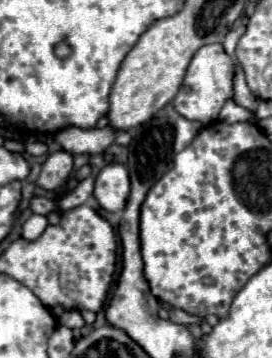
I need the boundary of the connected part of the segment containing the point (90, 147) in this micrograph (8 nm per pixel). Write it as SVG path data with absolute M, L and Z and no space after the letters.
M67 127L53 135L53 141L63 145L69 153L79 155L99 155L105 153L105 149L113 143L115 131L111 127L103 129L79 129L79 127Z

